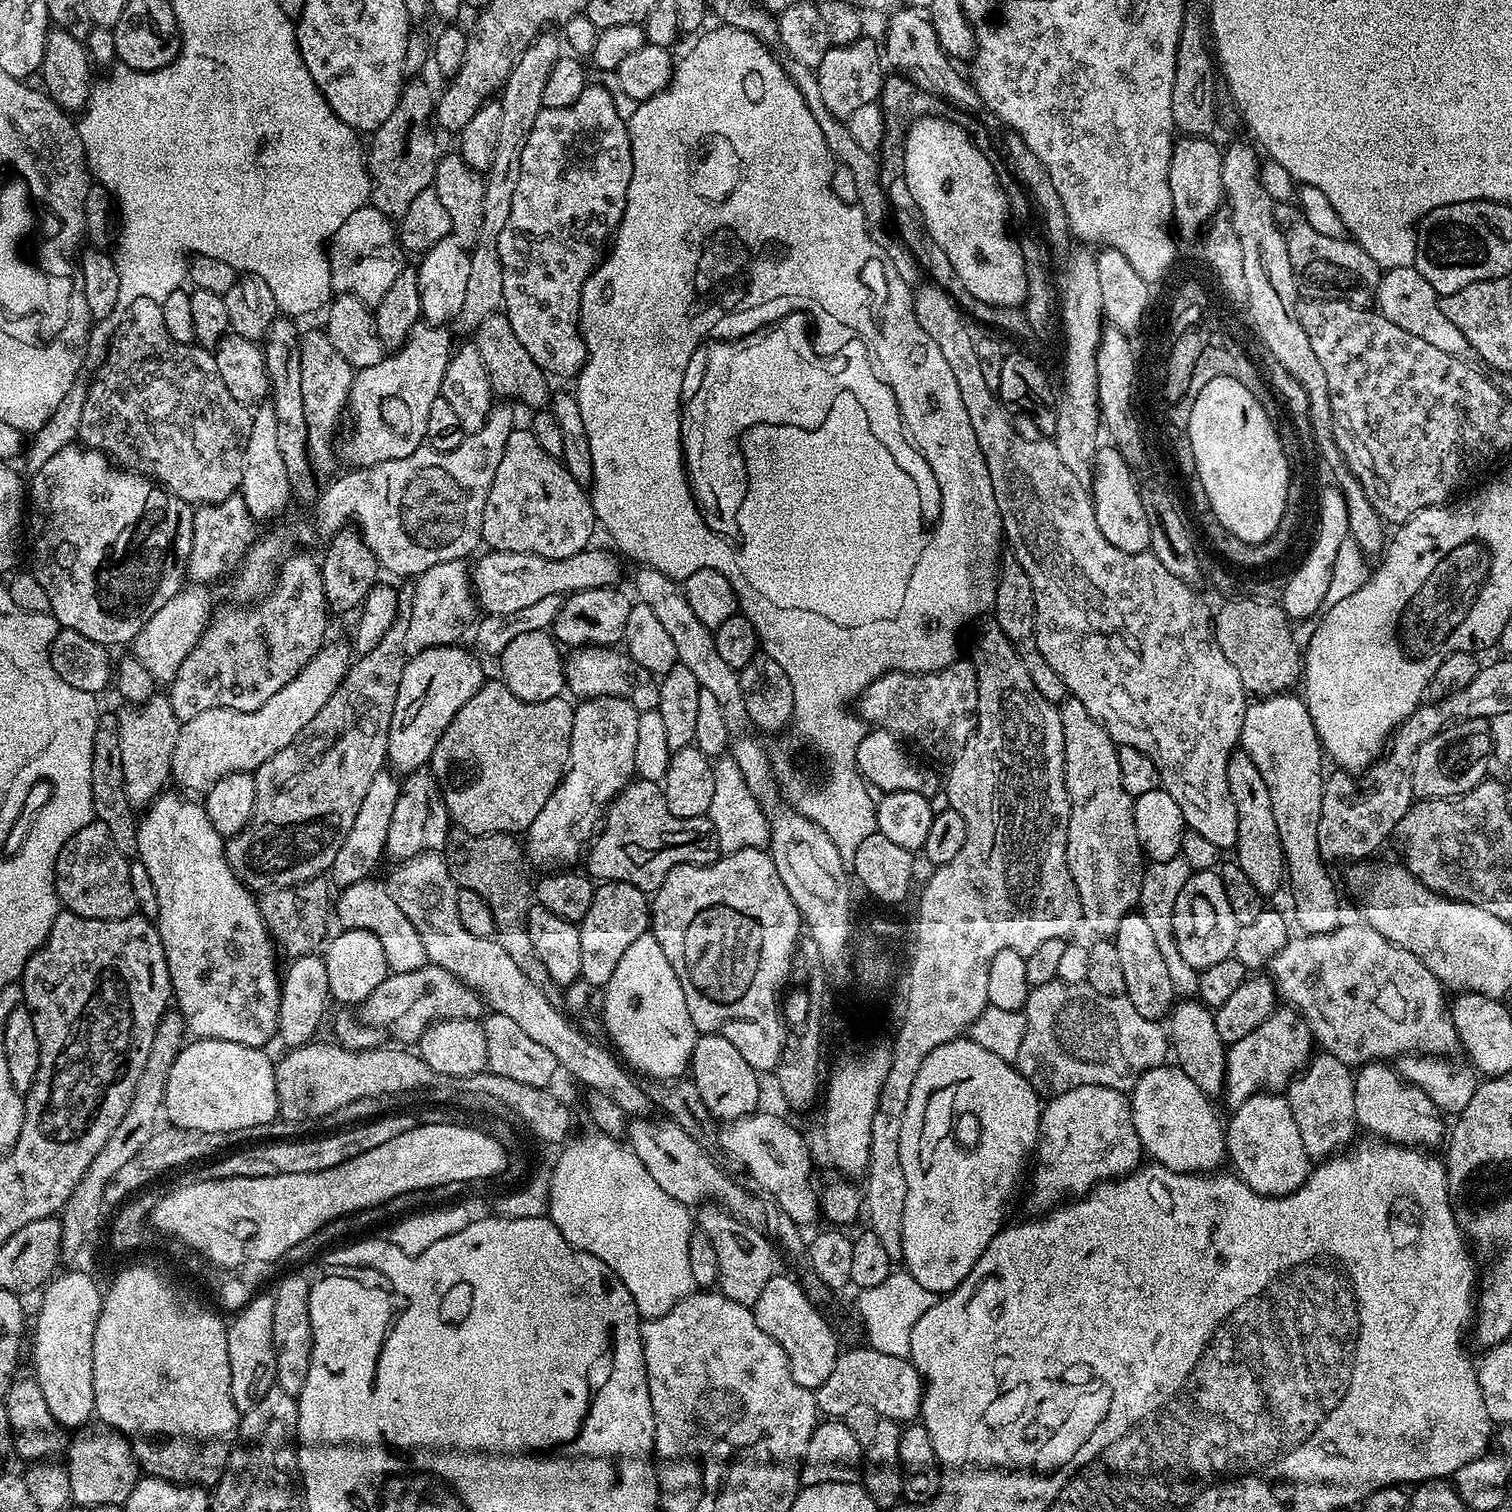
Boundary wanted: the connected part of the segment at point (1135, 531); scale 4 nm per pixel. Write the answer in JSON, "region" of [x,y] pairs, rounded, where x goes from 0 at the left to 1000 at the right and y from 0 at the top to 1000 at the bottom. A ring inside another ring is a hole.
{"region":[[[737,295],[726,296],[725,306],[722,308],[721,327],[724,340],[726,343],[726,351],[731,353],[731,358],[734,361],[739,361],[739,364],[745,365],[758,365],[762,362],[761,358],[761,345],[758,343],[758,337],[755,335],[755,323],[751,323],[750,310],[742,303],[741,297]]]}

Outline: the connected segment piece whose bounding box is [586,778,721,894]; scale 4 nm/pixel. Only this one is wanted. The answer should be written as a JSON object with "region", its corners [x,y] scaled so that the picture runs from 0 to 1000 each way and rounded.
{"region":[[[421,515],[401,532],[397,552],[388,563],[388,577],[395,583],[414,583],[431,591],[446,573],[471,571],[476,565],[476,558],[468,540],[448,541],[443,538],[438,521],[433,516]]]}

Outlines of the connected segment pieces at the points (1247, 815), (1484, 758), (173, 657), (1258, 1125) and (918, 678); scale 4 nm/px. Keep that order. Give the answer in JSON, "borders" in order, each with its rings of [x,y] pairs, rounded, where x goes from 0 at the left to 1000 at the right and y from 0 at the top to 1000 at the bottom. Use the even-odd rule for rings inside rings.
{"borders":[[[[822,496],[815,497],[812,502],[811,517],[819,536],[819,554],[816,562],[816,570],[835,592],[841,594],[846,587],[850,587],[851,575],[848,557],[845,554],[845,546],[843,544],[843,536],[840,533],[840,522],[837,522],[837,517],[835,517],[832,507],[829,507],[829,503]]],[[[983,476],[958,478],[946,491],[940,491],[935,501],[934,523],[940,529],[960,529],[978,520],[985,513],[984,504],[987,502],[986,480]]],[[[132,385],[126,388],[122,388],[112,398],[110,398],[110,401],[107,401],[107,403],[104,403],[104,406],[102,406],[102,409],[99,409],[99,411],[97,411],[94,417],[91,417],[86,427],[87,433],[94,437],[101,448],[108,454],[113,452],[118,440],[123,437],[123,433],[128,430],[131,422],[134,422],[134,419],[138,416],[138,411],[142,407],[140,394],[135,390],[137,388]]],[[[837,721],[835,722],[832,722],[831,724],[824,726],[824,729],[821,729],[821,731],[819,731],[814,736],[815,739],[812,739],[811,741],[811,748],[810,749],[810,754],[812,757],[812,763],[812,767],[815,767],[817,777],[819,778],[821,780],[824,781],[827,786],[829,786],[832,790],[835,791],[853,791],[854,788],[858,788],[860,785],[864,782],[866,774],[866,765],[864,763],[864,758],[861,758],[861,750],[858,750],[858,742],[856,742],[856,737],[853,734],[851,727],[849,724],[845,724],[841,721]]],[[[634,435],[628,442],[620,444],[587,444],[575,451],[567,464],[567,473],[569,476],[581,481],[587,481],[604,495],[609,495],[615,502],[625,504],[629,503],[640,493],[643,482],[646,480],[645,470],[646,444],[640,435]]]]}

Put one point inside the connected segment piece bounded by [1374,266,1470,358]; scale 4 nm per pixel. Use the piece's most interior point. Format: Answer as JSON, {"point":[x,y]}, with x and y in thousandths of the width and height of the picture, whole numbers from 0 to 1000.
{"point":[928,196]}

